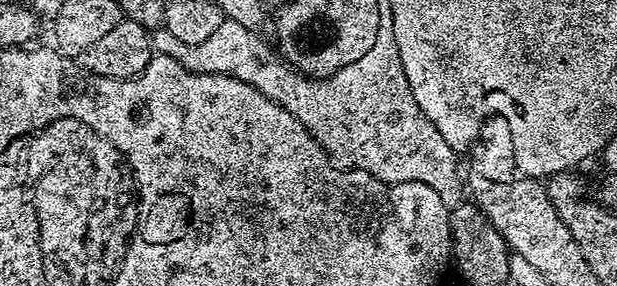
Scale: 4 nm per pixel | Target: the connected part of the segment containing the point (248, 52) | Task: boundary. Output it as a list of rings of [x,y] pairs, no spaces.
[[[225,18],[222,19],[219,30],[211,34],[211,38],[198,44],[184,44],[179,38],[175,38],[175,34],[164,30],[154,31],[152,38],[154,49],[160,55],[175,58],[185,68],[190,68],[192,72],[211,72],[219,76],[233,76],[245,84],[250,84],[253,88],[258,88],[265,82],[267,70],[275,66],[279,56],[270,45],[269,49],[257,35],[254,29],[239,26],[239,22]]]

